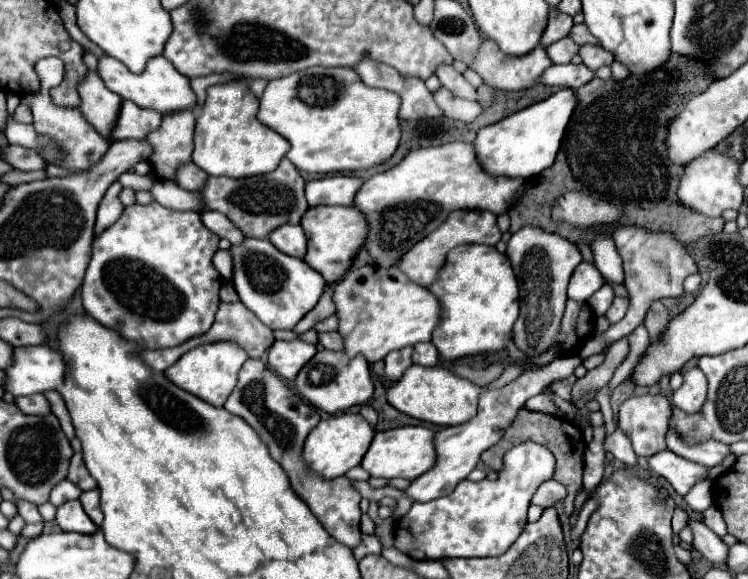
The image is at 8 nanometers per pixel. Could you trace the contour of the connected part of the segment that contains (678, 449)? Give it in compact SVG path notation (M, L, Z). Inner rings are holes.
M668 430L666 434L666 444L668 444L668 450L672 450L674 454L708 468L722 464L722 460L732 454L728 444L722 444L716 440L714 442L708 440L704 444L684 444L684 440L680 440L680 436L676 436L676 432L672 430Z

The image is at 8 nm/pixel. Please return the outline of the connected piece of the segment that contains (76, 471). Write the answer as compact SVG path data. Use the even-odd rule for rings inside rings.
M76 452L76 454L72 456L68 480L72 480L80 490L92 490L92 488L96 488L96 480L90 476L90 472L88 472L86 466L84 466L82 452Z

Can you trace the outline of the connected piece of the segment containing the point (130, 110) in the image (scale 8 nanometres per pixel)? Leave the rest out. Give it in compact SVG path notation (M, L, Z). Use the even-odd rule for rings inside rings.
M124 100L112 136L114 140L124 138L144 140L150 132L154 132L160 126L160 122L162 122L160 112L148 112L144 108L136 108L136 104L132 104L130 100Z

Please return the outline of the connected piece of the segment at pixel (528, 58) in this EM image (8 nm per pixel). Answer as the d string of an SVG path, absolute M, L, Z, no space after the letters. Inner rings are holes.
M484 40L470 68L476 70L488 86L500 90L524 90L540 84L538 80L548 66L552 66L552 60L542 46L536 46L524 56L508 56L494 40Z

